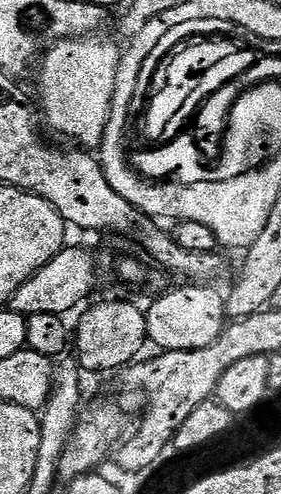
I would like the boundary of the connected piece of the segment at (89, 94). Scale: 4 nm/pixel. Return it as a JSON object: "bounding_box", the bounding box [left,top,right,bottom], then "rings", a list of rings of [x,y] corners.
{"bounding_box":[38,35,122,147],"rings":[[[87,35],[51,44],[41,58],[42,70],[38,73],[38,89],[42,92],[40,113],[49,132],[51,129],[62,137],[71,137],[74,140],[71,142],[82,147],[102,144],[112,95],[116,91],[116,71],[122,59],[119,46],[100,38],[98,35]]]}

